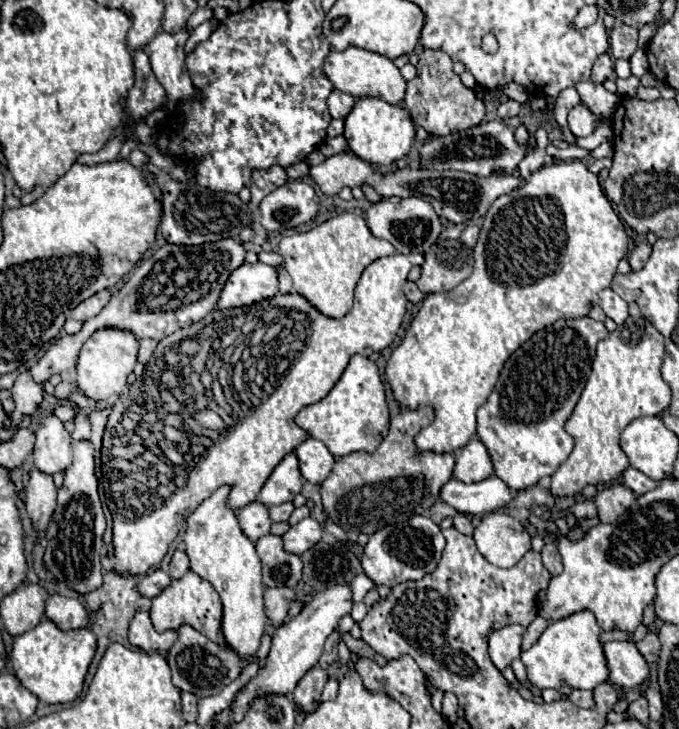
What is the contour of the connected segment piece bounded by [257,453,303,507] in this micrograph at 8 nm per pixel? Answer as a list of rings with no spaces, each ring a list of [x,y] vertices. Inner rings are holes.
[[[289,453],[273,469],[269,479],[261,487],[257,503],[263,503],[267,507],[289,503],[301,491],[301,485],[303,485],[303,479],[301,479],[301,473],[297,467],[297,457],[293,453]]]

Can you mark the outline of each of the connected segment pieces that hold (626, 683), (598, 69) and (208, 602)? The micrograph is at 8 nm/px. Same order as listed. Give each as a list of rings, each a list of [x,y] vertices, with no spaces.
[[[613,641],[613,643],[605,643],[603,651],[609,669],[607,681],[611,685],[617,685],[621,689],[633,689],[647,679],[649,667],[645,659],[641,659],[641,653],[637,651],[635,643]]]
[[[601,55],[595,65],[593,65],[593,73],[591,73],[591,81],[593,83],[603,83],[607,77],[613,75],[613,61],[609,59],[609,55]]]
[[[187,571],[181,579],[175,579],[167,589],[161,591],[161,595],[157,595],[157,597],[153,599],[153,607],[151,607],[149,615],[151,615],[151,623],[153,623],[153,627],[155,627],[157,631],[179,629],[181,625],[187,623],[187,625],[191,625],[193,629],[201,631],[205,637],[213,639],[215,643],[225,645],[225,643],[221,643],[221,599],[219,599],[217,591],[213,589],[213,585],[211,585],[209,581],[205,581],[205,579],[201,579],[199,575],[195,575],[193,571]]]

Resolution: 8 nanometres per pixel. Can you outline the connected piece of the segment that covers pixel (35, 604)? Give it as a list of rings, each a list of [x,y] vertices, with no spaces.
[[[23,583],[1,601],[1,621],[11,637],[23,635],[43,619],[47,597],[41,585]]]

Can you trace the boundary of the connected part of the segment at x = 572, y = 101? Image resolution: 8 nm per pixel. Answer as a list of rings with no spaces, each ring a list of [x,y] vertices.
[[[567,87],[567,89],[563,89],[563,91],[557,95],[553,113],[555,113],[555,119],[557,119],[557,123],[559,123],[561,127],[567,125],[567,113],[569,113],[569,109],[573,109],[573,107],[579,105],[579,103],[581,103],[581,99],[579,99],[575,87]]]

